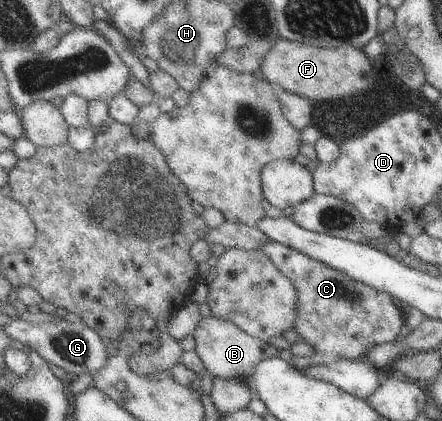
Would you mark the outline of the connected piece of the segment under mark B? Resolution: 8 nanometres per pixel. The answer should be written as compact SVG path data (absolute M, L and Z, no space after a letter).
M213 315L201 318L192 335L196 340L195 352L192 355L195 365L204 372L224 379L235 377L236 379L247 379L249 382L258 364L266 358L277 356L279 352L279 349L271 346L270 343L247 334L233 321Z

